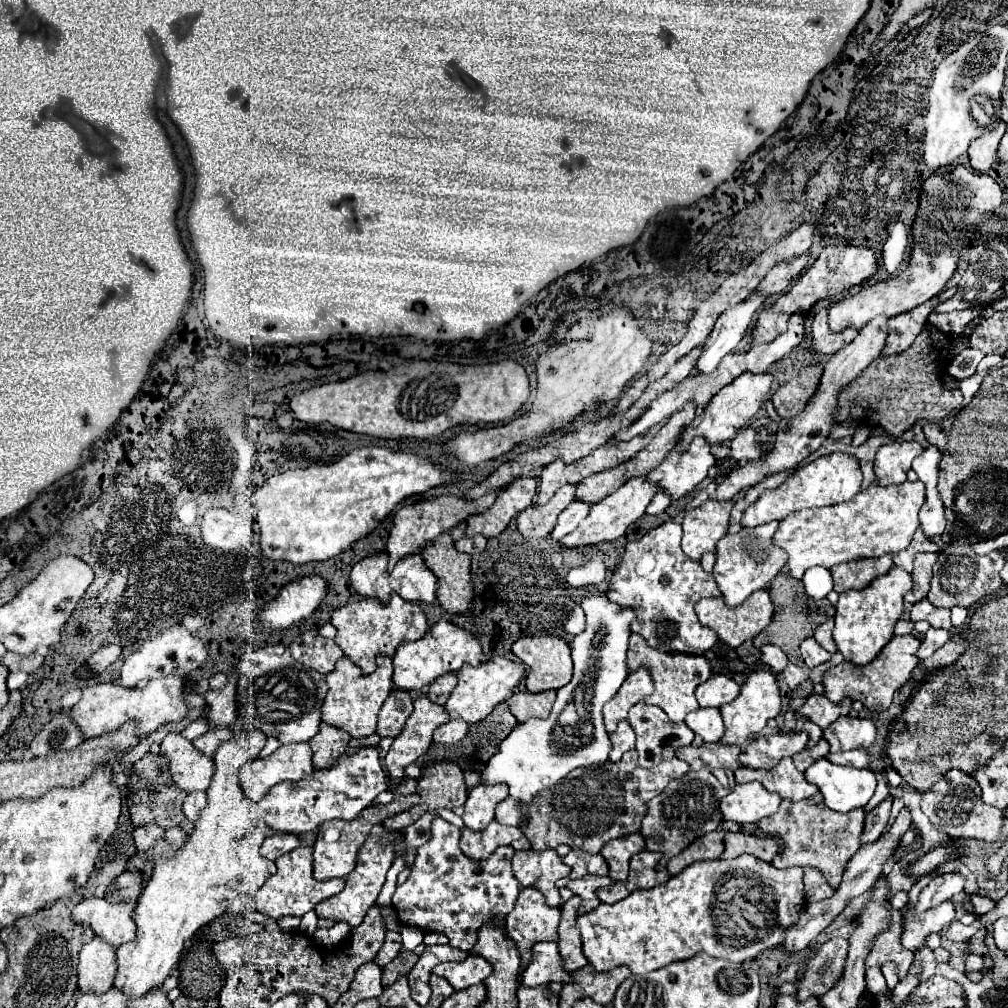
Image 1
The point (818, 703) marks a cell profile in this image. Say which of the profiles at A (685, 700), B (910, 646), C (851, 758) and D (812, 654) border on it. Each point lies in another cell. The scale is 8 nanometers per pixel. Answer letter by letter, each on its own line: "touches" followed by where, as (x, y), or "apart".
A: apart
B: touches (839, 700)
C: apart
D: apart

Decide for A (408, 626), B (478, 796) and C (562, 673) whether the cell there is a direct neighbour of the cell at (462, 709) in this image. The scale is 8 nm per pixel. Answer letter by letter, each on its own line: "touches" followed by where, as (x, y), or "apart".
A: apart
B: apart
C: touches (525, 665)

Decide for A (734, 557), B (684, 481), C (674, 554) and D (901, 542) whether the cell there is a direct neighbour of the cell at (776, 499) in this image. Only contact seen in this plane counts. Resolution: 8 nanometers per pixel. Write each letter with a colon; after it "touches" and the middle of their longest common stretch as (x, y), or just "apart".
A: touches (760, 524)
B: apart
C: apart
D: touches (821, 506)

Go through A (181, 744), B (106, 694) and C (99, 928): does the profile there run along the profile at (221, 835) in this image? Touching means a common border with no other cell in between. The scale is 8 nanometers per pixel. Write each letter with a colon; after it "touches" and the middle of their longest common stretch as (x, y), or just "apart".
A: touches (212, 775)
B: apart
C: touches (136, 926)

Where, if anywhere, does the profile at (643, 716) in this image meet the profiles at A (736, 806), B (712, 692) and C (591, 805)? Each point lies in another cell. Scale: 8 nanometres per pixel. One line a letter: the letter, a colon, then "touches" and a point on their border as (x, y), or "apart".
A: apart
B: apart
C: touches (651, 767)

